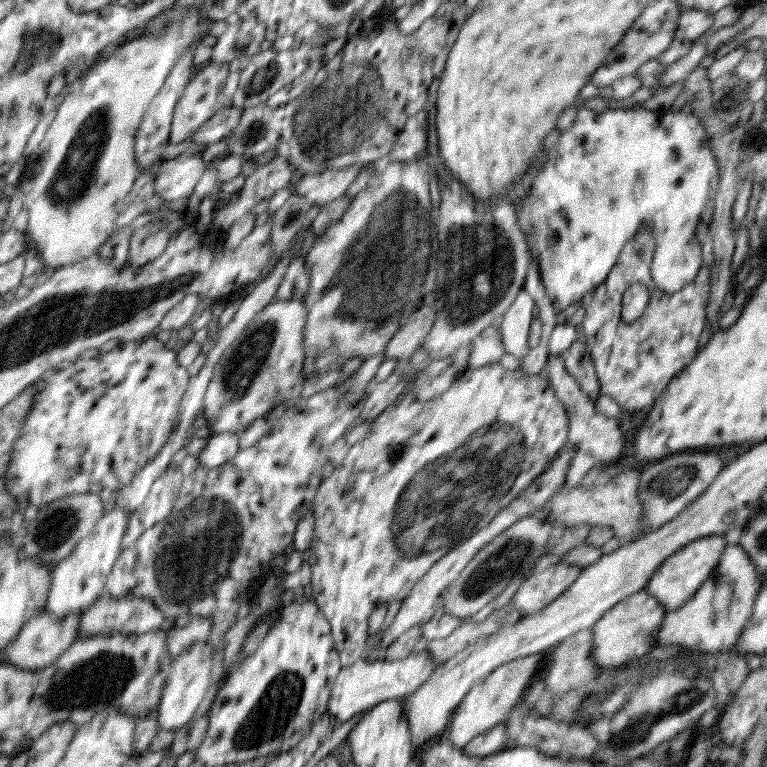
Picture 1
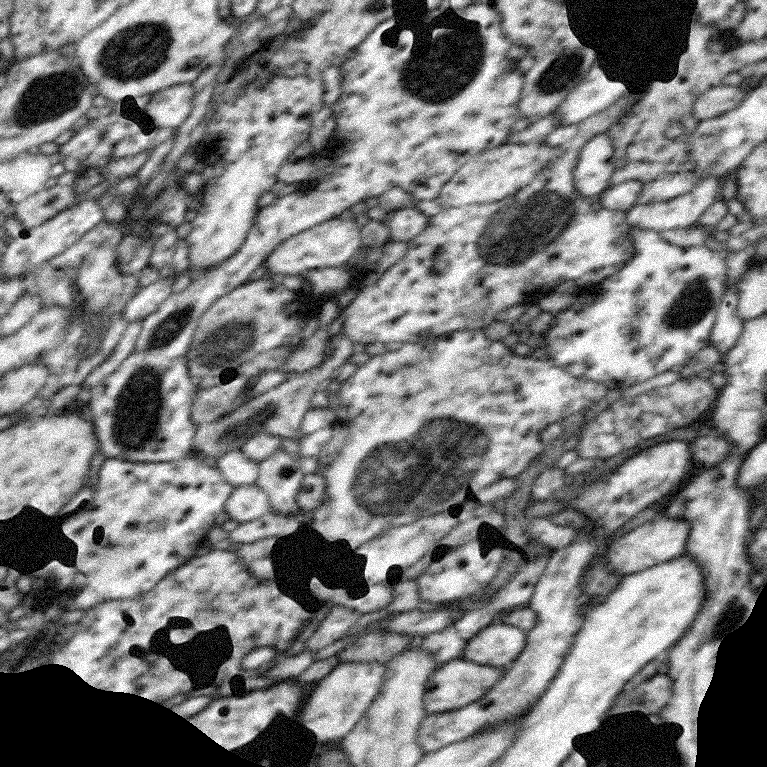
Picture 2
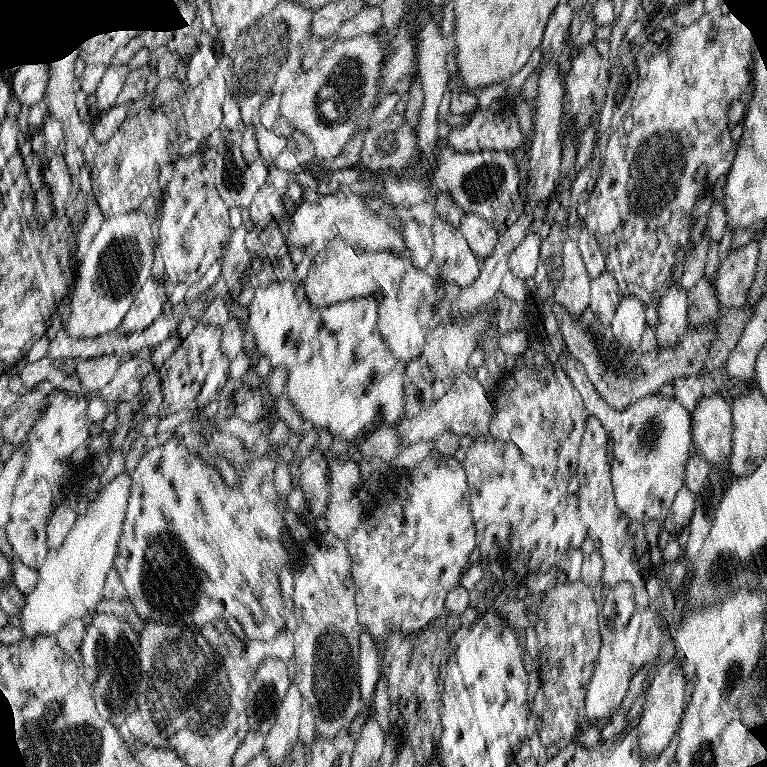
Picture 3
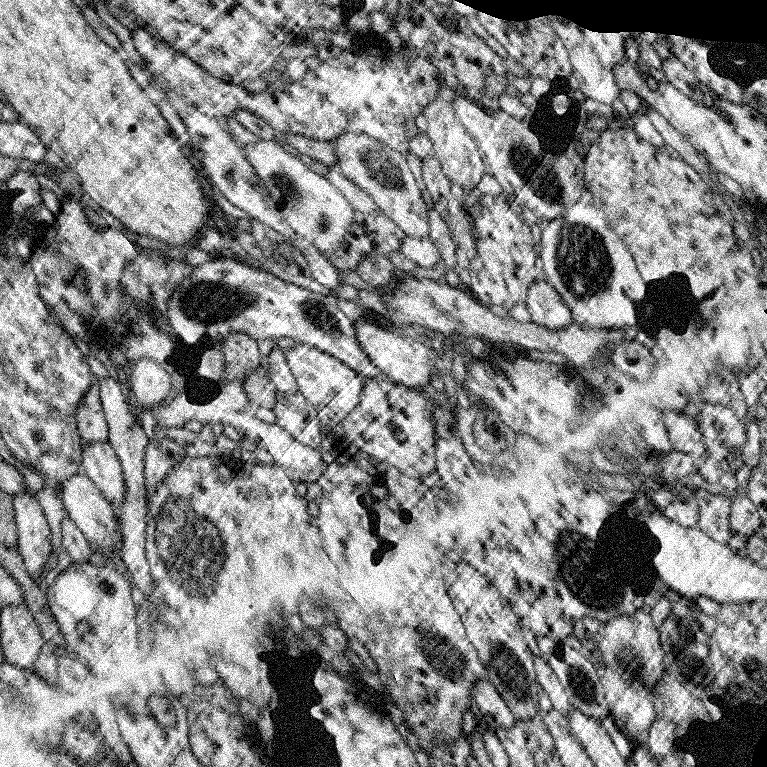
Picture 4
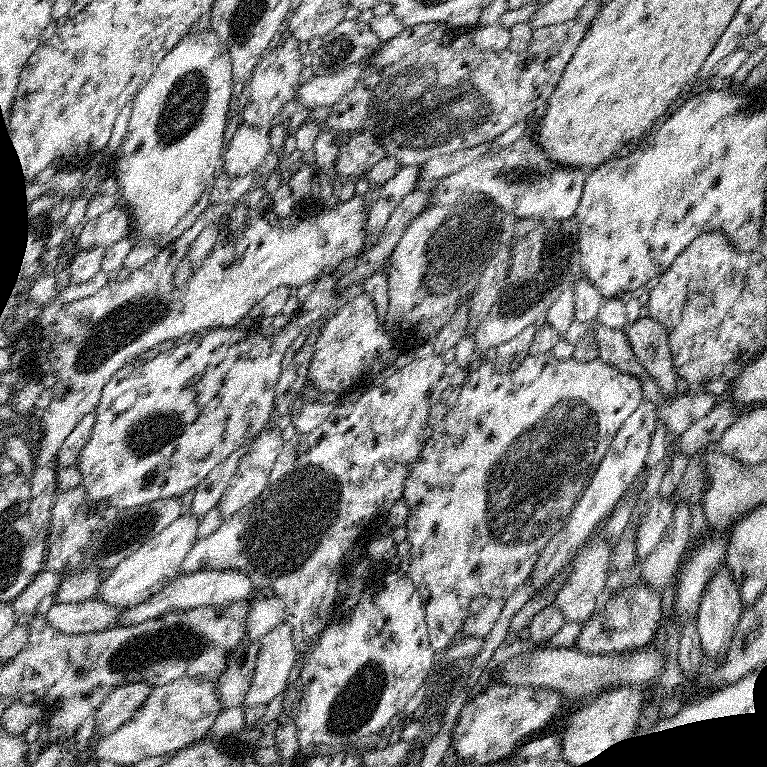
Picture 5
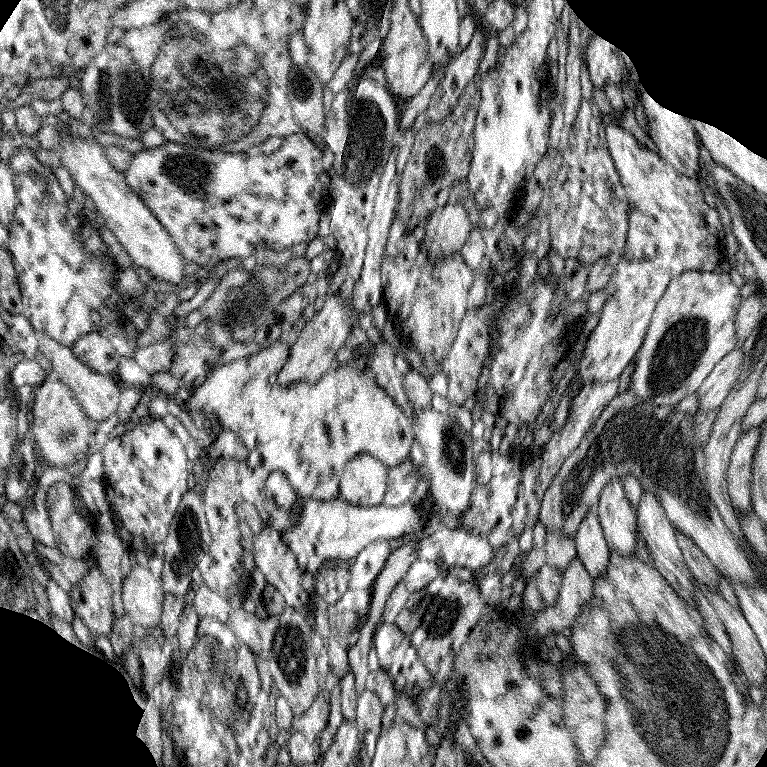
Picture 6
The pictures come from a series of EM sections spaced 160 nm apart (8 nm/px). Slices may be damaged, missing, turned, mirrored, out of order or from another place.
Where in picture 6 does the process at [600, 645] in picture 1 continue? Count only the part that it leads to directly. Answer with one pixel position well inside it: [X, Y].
[718, 387]

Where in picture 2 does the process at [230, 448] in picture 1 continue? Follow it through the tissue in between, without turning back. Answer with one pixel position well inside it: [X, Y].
[405, 225]

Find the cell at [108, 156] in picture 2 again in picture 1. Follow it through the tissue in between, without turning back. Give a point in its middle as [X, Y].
[206, 97]

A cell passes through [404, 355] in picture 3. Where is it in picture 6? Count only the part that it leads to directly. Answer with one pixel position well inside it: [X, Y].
[364, 485]

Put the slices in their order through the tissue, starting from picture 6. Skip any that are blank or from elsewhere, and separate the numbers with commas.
6, 3, 4, 2, 5, 1

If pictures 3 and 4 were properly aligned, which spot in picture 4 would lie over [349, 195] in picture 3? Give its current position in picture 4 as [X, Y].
[326, 307]

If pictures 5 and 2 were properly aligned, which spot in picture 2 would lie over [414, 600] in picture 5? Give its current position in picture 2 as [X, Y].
[570, 360]

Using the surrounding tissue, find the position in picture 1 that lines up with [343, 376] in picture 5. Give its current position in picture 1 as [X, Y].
[246, 398]

